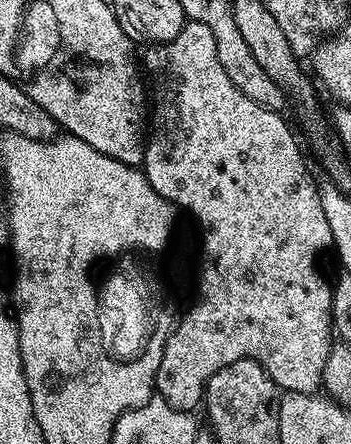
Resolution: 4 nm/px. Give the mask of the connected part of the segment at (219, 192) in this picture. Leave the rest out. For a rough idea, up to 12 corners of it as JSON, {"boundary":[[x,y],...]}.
{"boundary":[[213,32],[146,47],[141,169],[199,225],[158,397],[251,358],[314,394],[331,242],[296,131]]}

